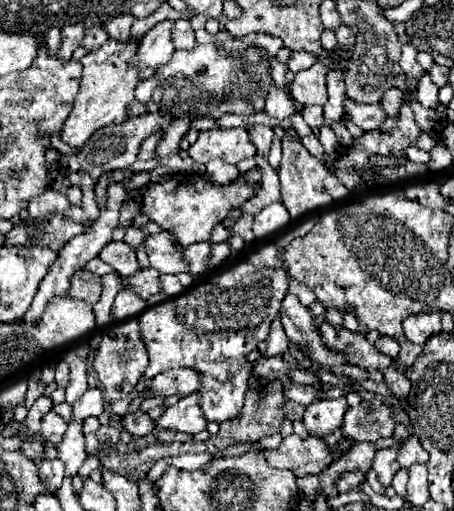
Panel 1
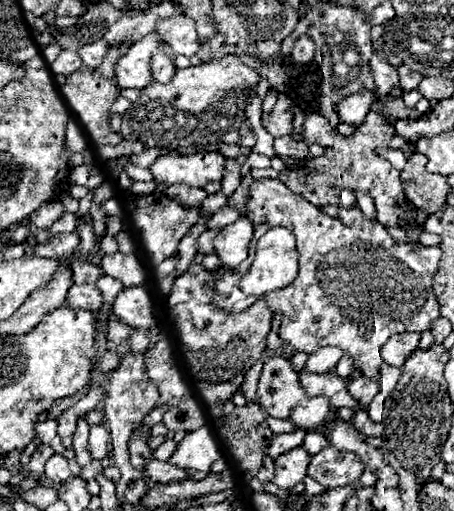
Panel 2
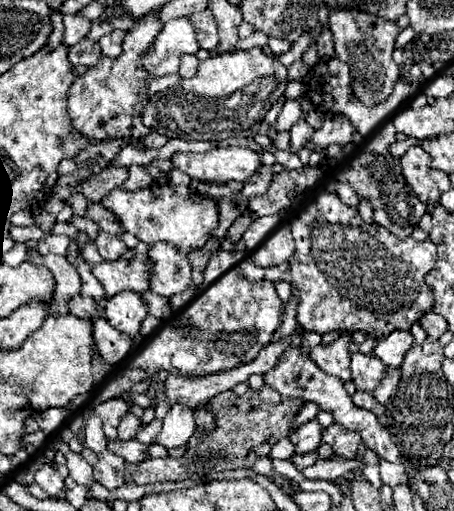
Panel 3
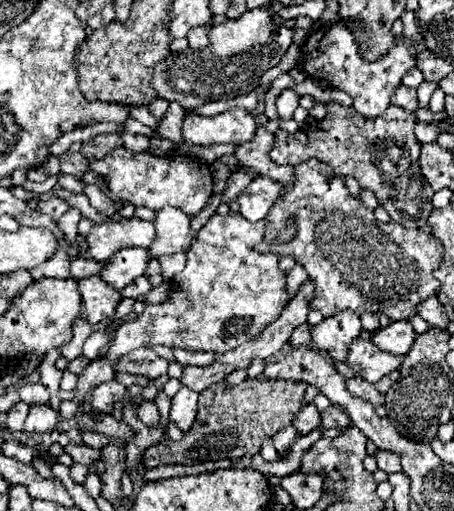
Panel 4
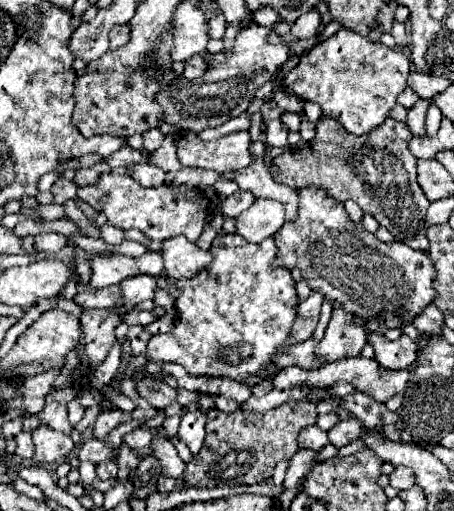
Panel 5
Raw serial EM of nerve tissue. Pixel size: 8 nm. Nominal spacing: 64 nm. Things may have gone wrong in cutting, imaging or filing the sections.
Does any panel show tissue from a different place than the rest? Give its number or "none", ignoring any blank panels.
none

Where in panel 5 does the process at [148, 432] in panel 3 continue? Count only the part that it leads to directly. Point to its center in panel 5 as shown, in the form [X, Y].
[171, 426]

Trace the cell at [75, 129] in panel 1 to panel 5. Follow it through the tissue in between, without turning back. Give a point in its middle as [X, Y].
[115, 96]

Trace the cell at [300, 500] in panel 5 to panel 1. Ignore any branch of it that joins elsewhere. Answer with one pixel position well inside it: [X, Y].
[351, 482]

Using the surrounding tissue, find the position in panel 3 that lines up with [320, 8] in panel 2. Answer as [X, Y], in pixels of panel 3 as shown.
[340, 21]

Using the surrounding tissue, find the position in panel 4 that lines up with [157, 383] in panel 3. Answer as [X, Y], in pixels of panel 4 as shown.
[164, 369]

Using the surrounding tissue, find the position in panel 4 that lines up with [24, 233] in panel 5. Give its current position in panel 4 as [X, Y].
[26, 199]

